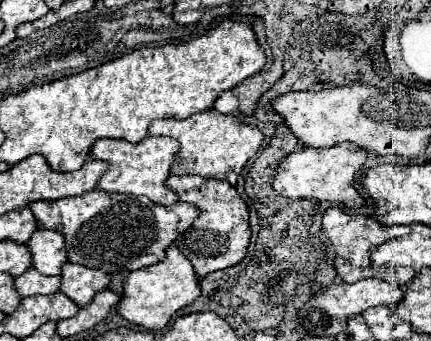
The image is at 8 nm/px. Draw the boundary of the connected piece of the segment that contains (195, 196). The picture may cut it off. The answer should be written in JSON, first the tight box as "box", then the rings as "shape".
{"box":[167,176,251,278],"shape":[[[169,176],[167,188],[171,188],[181,202],[189,202],[199,208],[199,218],[193,222],[193,226],[173,242],[189,258],[199,278],[235,266],[245,258],[251,238],[249,210],[231,184],[225,180],[207,180],[199,176]]]}

